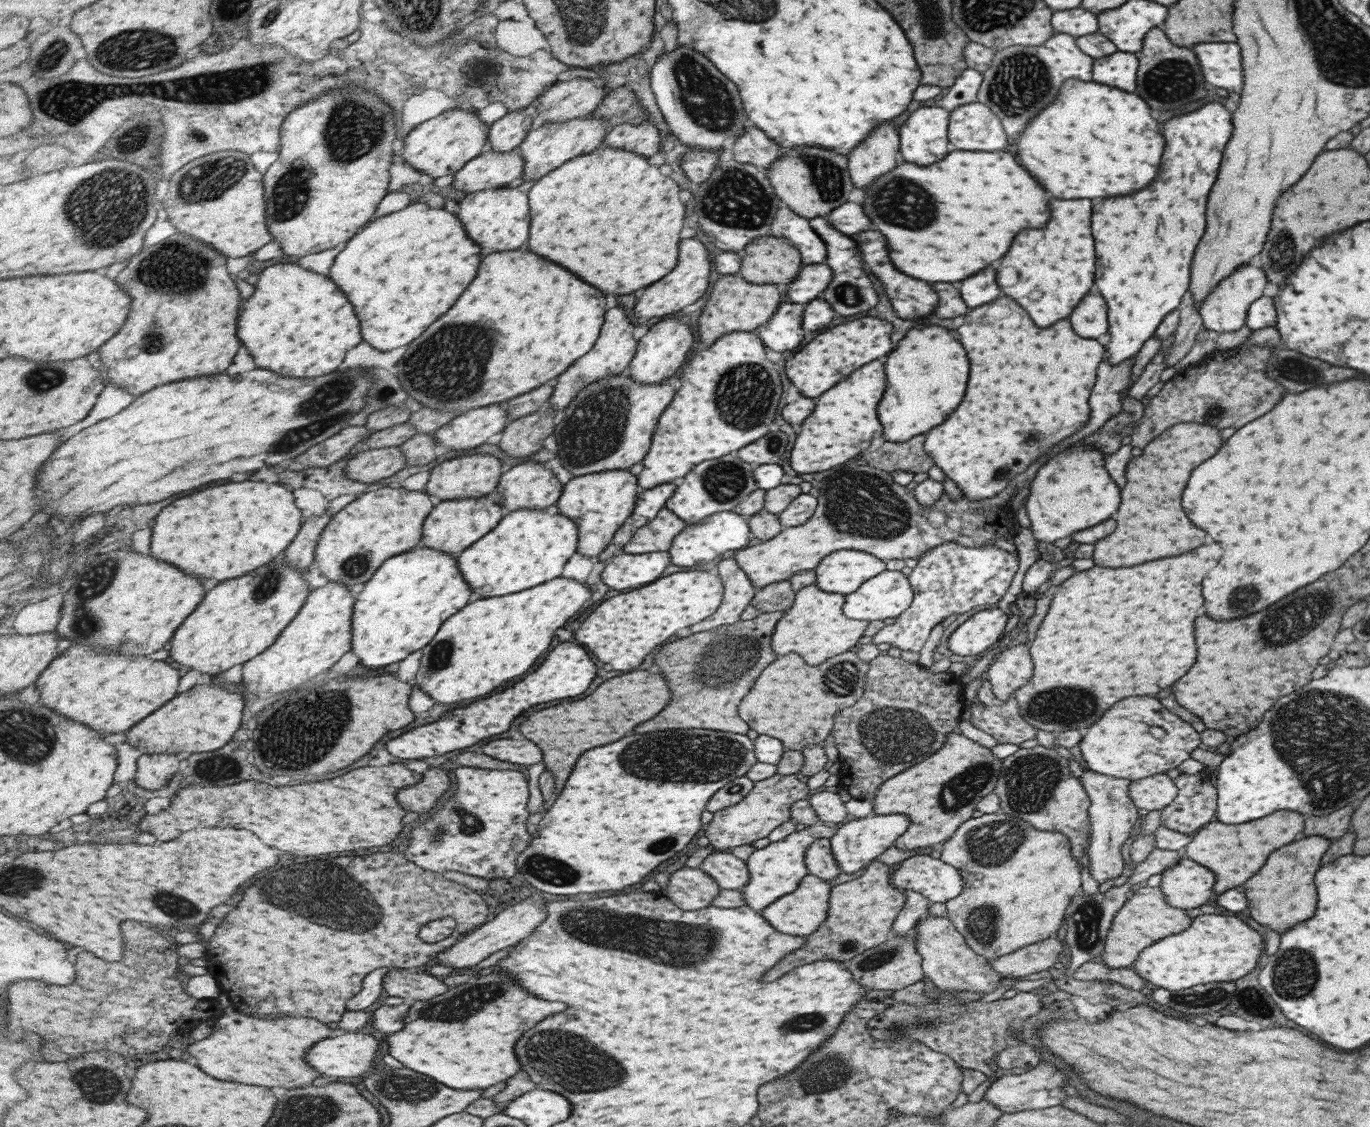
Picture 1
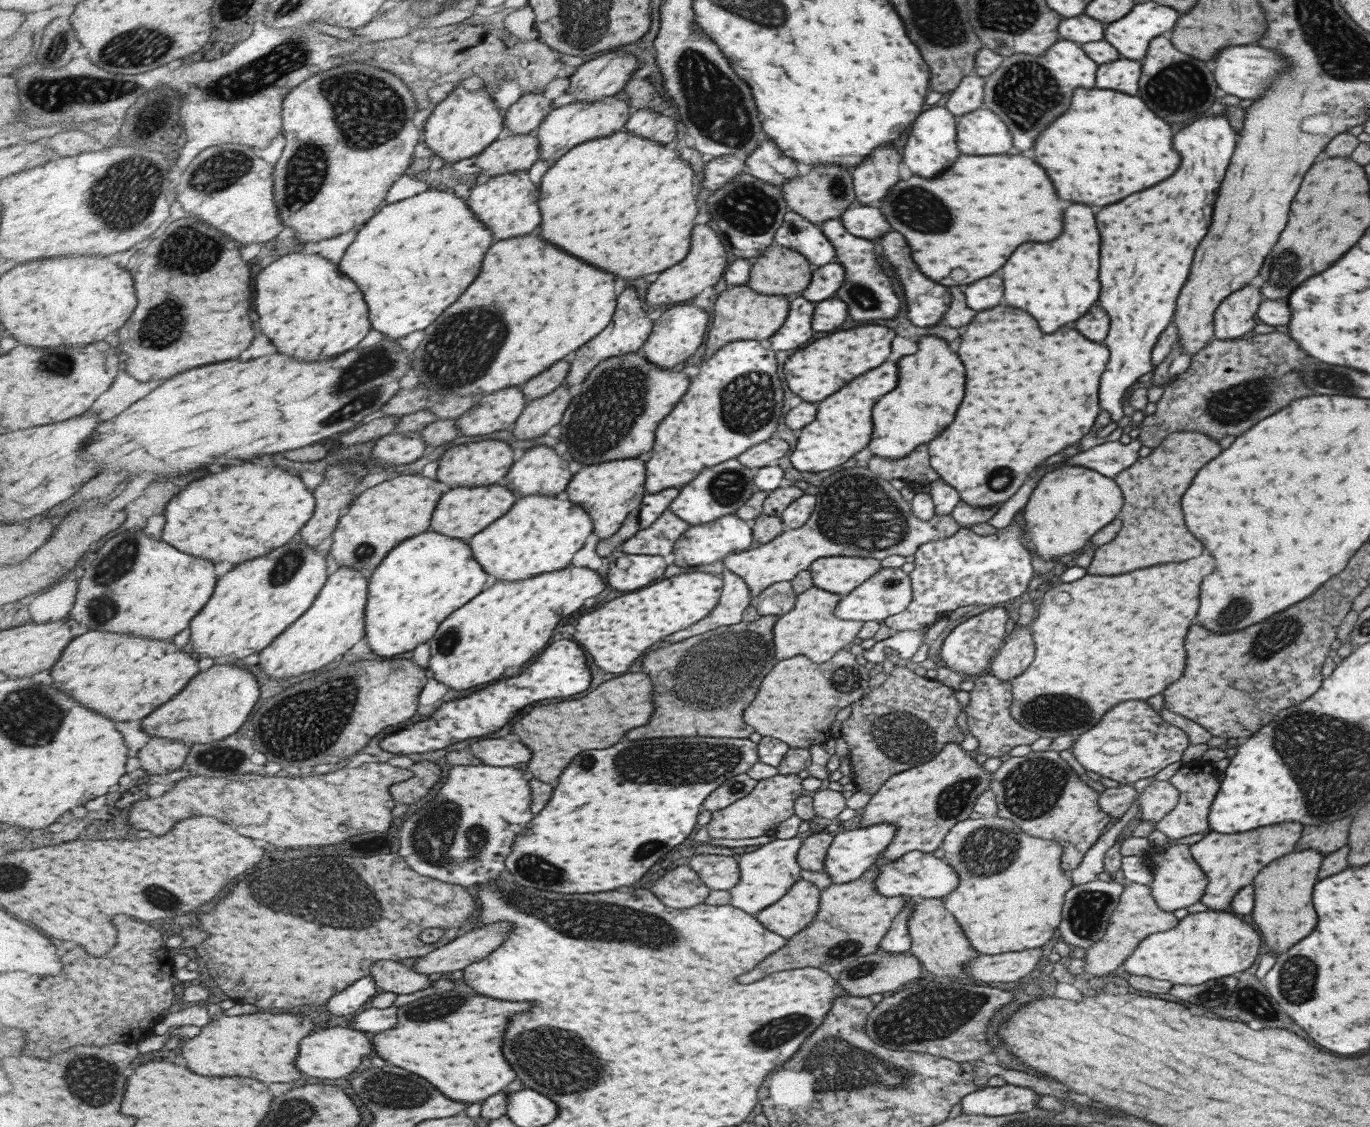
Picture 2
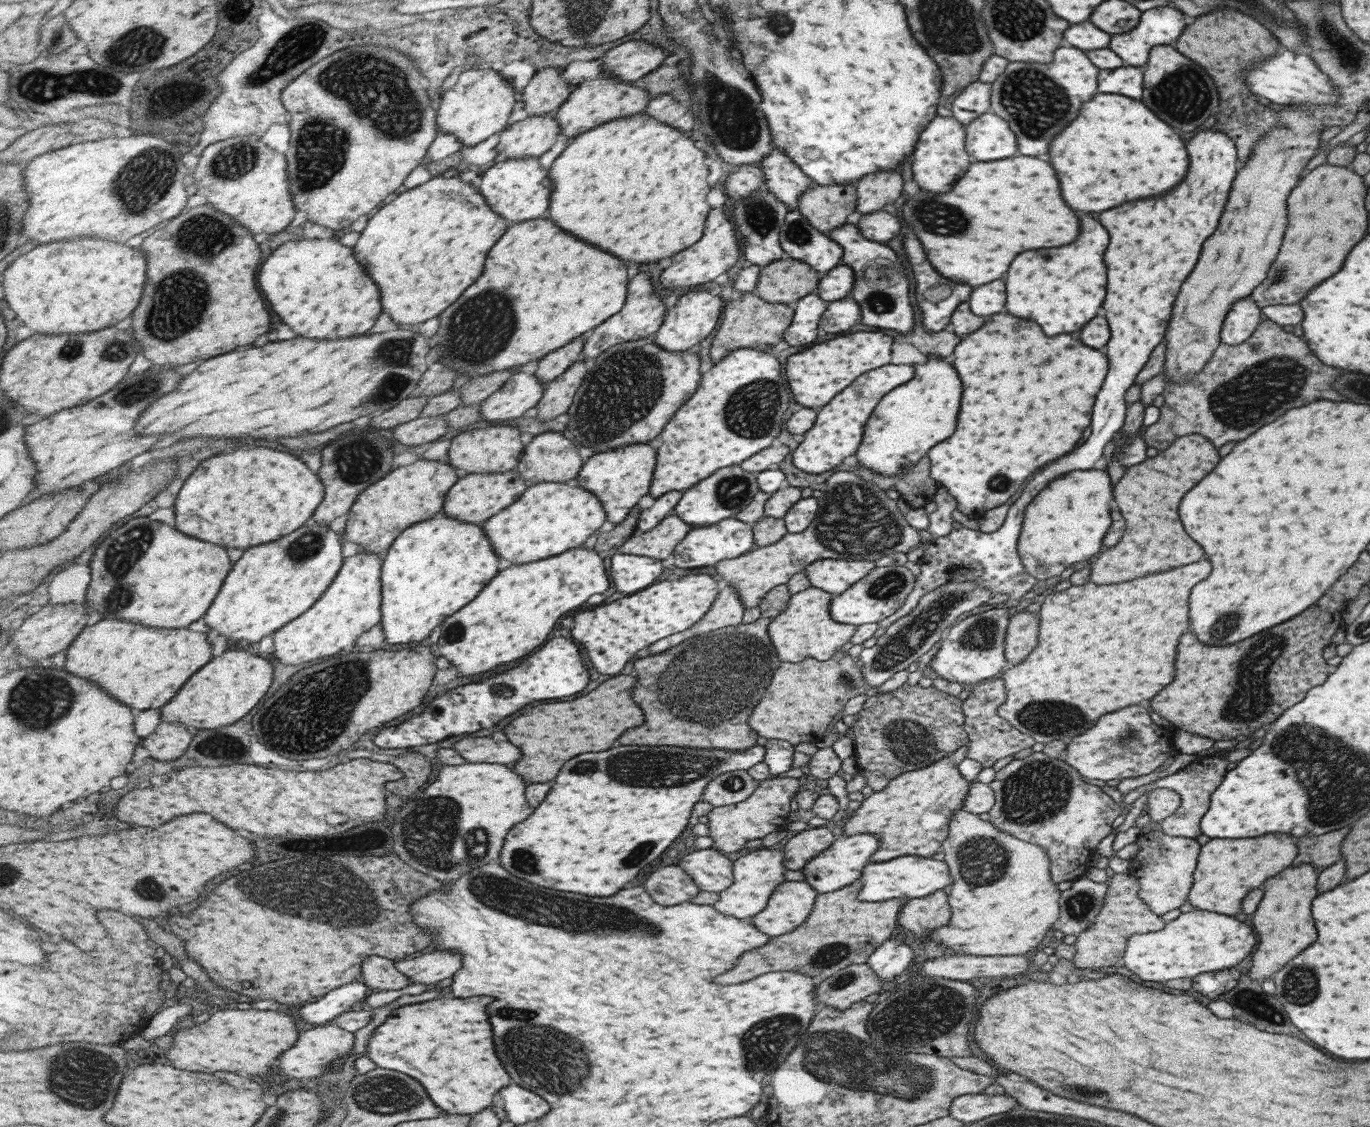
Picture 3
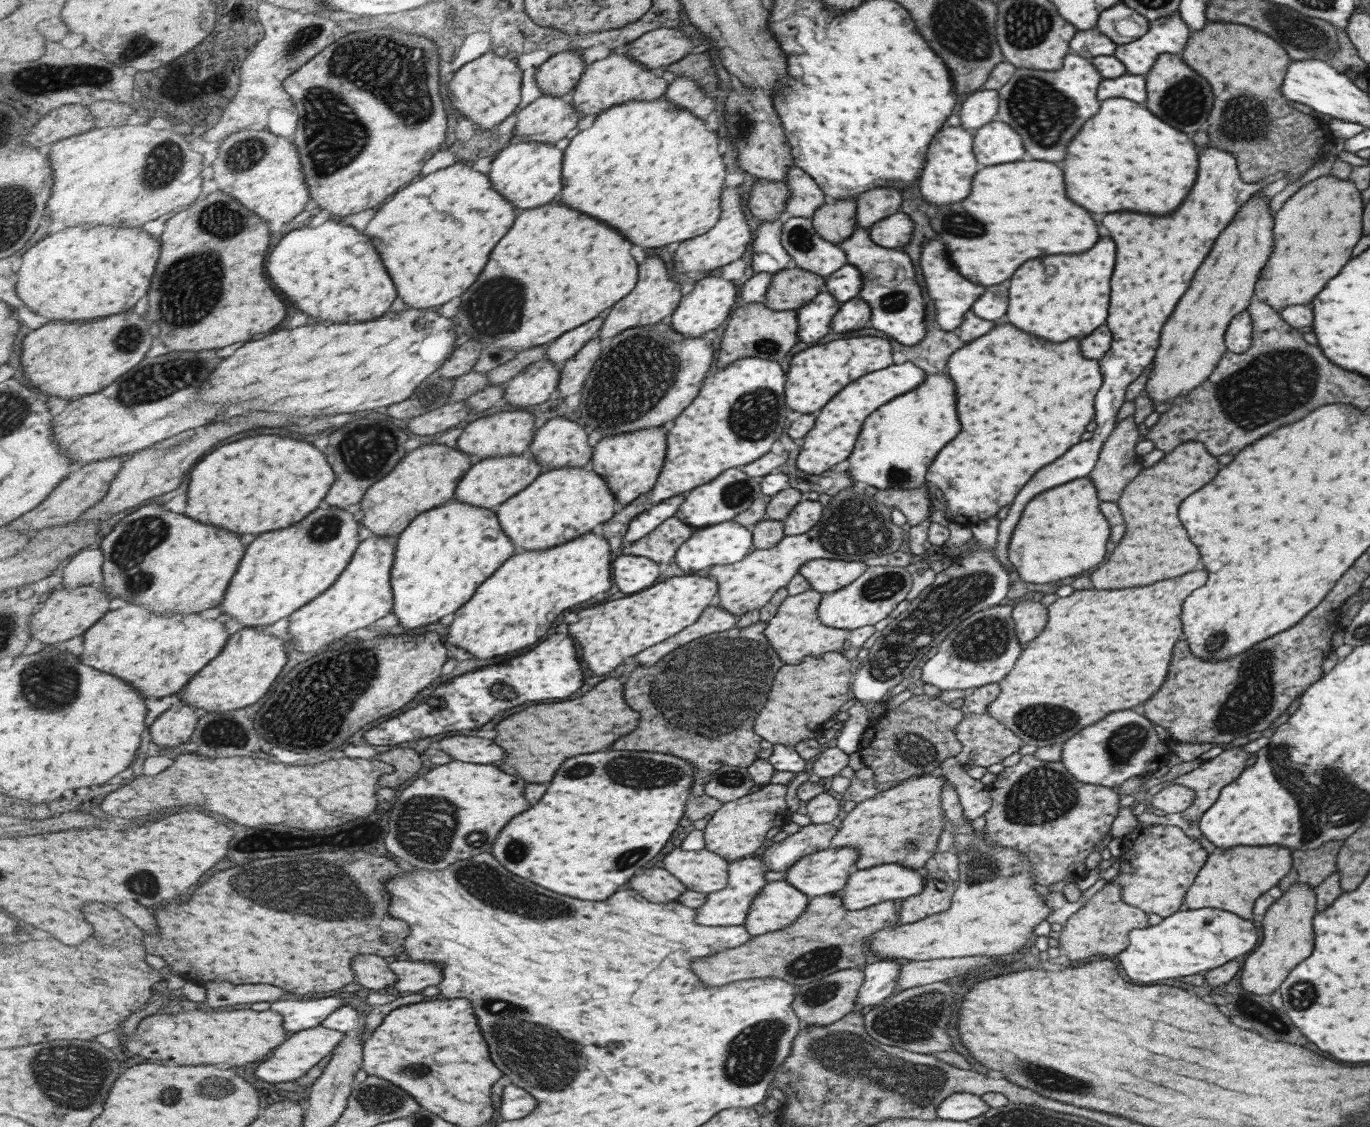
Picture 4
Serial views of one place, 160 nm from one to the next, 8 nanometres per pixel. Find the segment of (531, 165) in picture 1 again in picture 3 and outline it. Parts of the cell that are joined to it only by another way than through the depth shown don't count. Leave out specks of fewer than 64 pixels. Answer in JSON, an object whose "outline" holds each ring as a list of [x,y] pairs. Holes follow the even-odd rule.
{"outline":[[[602,72],[597,78],[580,84],[571,93],[556,112],[556,119],[561,127],[561,133],[568,138],[574,138],[589,130],[597,129],[601,124],[607,124],[618,118],[629,118],[644,112],[653,99],[638,82],[622,82],[610,72]]]}

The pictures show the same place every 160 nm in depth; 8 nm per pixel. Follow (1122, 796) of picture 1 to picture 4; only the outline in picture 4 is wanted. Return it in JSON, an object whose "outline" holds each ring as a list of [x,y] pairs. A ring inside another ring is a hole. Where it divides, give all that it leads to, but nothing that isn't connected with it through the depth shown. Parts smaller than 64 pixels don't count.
{"outline":[[[1242,746],[1221,748],[1214,758],[1203,761],[1200,767],[1173,778],[1169,784],[1178,784],[1194,792],[1194,799],[1187,810],[1181,811],[1183,819],[1200,819],[1216,801],[1221,788],[1237,778],[1251,762],[1254,754],[1243,751]]]}

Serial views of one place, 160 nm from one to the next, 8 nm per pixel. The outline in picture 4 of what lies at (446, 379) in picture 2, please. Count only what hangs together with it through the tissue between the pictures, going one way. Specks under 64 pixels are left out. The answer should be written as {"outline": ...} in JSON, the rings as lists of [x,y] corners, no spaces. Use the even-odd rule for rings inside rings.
{"outline":[[[559,200],[523,210],[513,230],[509,230],[501,246],[493,250],[493,258],[485,274],[481,274],[481,282],[461,296],[463,310],[453,318],[457,320],[457,333],[459,337],[468,336],[469,341],[479,341],[483,351],[499,347],[521,353],[528,348],[554,343],[565,332],[587,324],[633,292],[640,281],[640,270],[635,258],[631,258],[631,250],[633,244],[617,230],[591,216],[569,210]]]}

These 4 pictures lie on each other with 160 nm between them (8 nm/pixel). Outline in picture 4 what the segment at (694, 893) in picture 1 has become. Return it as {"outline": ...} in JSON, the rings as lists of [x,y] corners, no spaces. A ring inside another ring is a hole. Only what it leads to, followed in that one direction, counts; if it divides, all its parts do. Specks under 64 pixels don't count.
{"outline":[[[665,868],[645,870],[631,882],[631,888],[633,886],[639,894],[645,894],[645,898],[653,898],[656,903],[677,901],[688,890],[688,886],[681,879]]]}

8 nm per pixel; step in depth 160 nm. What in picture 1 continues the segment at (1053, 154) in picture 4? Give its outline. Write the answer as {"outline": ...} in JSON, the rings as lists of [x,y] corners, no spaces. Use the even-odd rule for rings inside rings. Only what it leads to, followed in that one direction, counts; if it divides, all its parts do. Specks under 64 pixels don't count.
{"outline":[[[1054,33],[1039,46],[1013,45],[994,51],[987,70],[982,72],[976,100],[988,106],[997,116],[1007,138],[1017,138],[1029,118],[1033,118],[1037,110],[1041,110],[1055,98],[1065,78],[1087,82],[1091,80],[1091,76],[1092,58],[1075,46],[1073,37],[1069,34]]]}

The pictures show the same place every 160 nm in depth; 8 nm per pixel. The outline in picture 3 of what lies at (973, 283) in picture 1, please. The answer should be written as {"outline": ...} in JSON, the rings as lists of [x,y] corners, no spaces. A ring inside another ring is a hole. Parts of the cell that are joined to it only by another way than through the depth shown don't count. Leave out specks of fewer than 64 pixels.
{"outline":[[[995,280],[985,286],[973,288],[969,294],[969,310],[977,316],[987,316],[1003,310],[1005,302],[1005,292],[1003,292],[1003,282]]]}

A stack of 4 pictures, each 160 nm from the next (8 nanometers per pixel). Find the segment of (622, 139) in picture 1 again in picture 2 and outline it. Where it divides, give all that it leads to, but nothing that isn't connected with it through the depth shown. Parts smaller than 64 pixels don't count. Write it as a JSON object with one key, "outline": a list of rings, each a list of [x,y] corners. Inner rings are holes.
{"outline":[[[644,108],[633,112],[625,128],[629,133],[644,136],[648,140],[665,145],[677,136],[677,127],[680,125],[679,119],[661,115],[652,108]]]}

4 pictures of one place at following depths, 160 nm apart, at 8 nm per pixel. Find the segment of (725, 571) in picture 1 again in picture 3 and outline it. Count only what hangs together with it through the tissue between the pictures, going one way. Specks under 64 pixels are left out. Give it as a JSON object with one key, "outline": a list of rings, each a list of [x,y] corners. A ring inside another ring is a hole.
{"outline":[[[733,585],[726,586],[721,590],[717,601],[703,620],[697,622],[696,625],[693,625],[691,629],[685,632],[673,634],[673,636],[669,636],[665,640],[655,642],[649,648],[651,654],[665,652],[669,648],[679,646],[682,642],[695,636],[707,634],[725,627],[740,625],[741,620],[743,620],[743,614],[745,614],[745,604],[743,604],[741,597],[740,592]]]}

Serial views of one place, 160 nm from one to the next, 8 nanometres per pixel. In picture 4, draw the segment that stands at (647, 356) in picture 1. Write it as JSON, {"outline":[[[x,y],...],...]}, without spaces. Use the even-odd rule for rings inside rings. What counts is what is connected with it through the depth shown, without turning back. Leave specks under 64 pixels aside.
{"outline":[[[709,275],[693,285],[692,290],[683,295],[680,305],[670,318],[673,329],[689,339],[710,336],[712,331],[719,328],[729,315],[731,316],[734,311],[733,306],[739,296],[737,285],[727,278]]]}

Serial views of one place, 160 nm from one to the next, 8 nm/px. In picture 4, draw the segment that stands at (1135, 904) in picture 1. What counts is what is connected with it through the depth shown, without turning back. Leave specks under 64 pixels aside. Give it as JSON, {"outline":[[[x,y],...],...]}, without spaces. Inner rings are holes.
{"outline":[[[1113,883],[1105,885],[1095,892],[1083,906],[1069,916],[1062,925],[1059,942],[1059,950],[1067,955],[1068,960],[1081,962],[1085,958],[1097,956],[1111,957],[1119,954],[1128,946],[1128,934],[1130,930],[1145,928],[1148,926],[1146,914],[1134,906],[1125,904],[1120,897],[1120,886]]]}

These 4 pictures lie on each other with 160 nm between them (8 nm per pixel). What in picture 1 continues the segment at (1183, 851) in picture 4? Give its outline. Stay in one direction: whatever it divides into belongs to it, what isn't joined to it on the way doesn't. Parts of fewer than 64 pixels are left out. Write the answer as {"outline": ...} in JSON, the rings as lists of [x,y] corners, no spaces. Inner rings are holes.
{"outline":[[[1183,856],[1175,866],[1161,873],[1158,887],[1169,906],[1187,911],[1209,903],[1213,896],[1213,882],[1215,873]]]}

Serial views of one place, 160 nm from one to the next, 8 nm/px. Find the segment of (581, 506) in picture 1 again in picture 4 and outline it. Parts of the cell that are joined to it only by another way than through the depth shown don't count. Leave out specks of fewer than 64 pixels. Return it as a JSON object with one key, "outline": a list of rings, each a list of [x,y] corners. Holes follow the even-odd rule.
{"outline":[[[662,426],[606,436],[593,448],[592,469],[608,482],[617,502],[625,507],[655,488],[667,460],[667,440],[668,432]]]}

